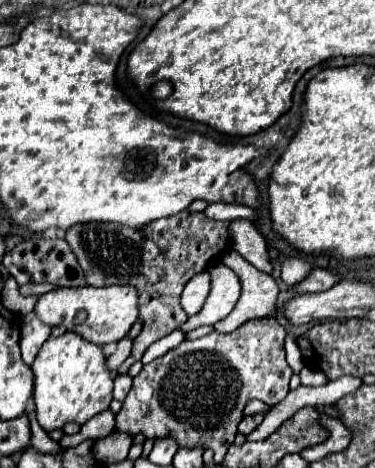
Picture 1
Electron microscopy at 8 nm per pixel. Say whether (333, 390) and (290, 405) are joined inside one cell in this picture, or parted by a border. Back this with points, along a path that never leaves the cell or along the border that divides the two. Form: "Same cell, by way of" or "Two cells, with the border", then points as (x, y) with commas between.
Same cell, by way of (312, 396)

